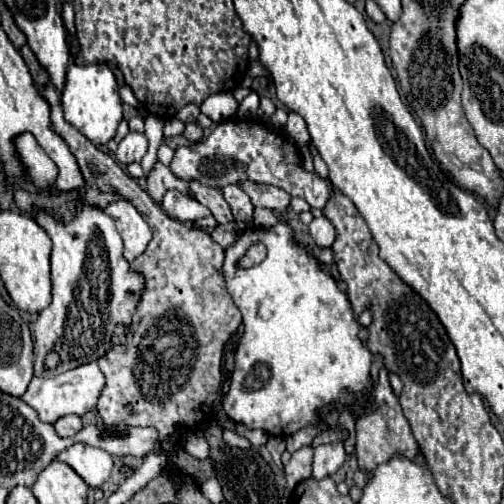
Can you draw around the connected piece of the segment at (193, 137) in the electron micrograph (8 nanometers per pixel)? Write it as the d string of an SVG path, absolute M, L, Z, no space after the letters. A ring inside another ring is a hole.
M187 123L185 125L185 139L187 141L191 141L191 143L197 143L197 141L201 141L203 139L203 129L197 125L197 123Z

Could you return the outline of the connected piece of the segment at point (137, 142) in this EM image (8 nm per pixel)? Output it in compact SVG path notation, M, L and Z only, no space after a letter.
M129 131L125 139L119 143L115 157L119 163L129 165L133 161L141 161L141 157L147 153L147 137L143 133L133 133Z

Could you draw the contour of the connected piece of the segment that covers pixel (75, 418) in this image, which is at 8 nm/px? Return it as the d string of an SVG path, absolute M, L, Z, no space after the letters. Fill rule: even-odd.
M65 415L59 417L59 421L55 421L53 427L59 437L73 437L77 431L83 429L83 421L79 415Z

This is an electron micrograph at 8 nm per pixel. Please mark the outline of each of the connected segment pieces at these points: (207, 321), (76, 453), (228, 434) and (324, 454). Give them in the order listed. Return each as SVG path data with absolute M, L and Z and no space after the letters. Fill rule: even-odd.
M37 85L37 89L51 107L53 131L69 145L85 183L103 193L117 193L131 199L153 229L153 239L145 253L131 263L133 271L145 277L145 289L133 319L127 327L115 327L111 347L97 359L105 375L97 411L105 425L157 427L163 439L169 437L177 425L189 429L205 425L211 413L209 403L213 403L221 391L225 343L241 323L241 311L233 303L221 275L225 251L209 233L171 219L107 151L101 151L71 127L63 119L61 97L53 85Z
M73 443L65 451L57 453L55 459L67 463L93 489L101 487L101 483L109 479L113 469L111 455L87 443Z
M224 429L223 440L231 447L241 449L249 449L251 447L251 443L249 443L249 439L247 439L247 437L241 436L230 429Z
M343 441L339 443L325 443L315 447L315 459L313 459L313 477L323 479L327 475L333 475L343 463L345 463L345 447Z

